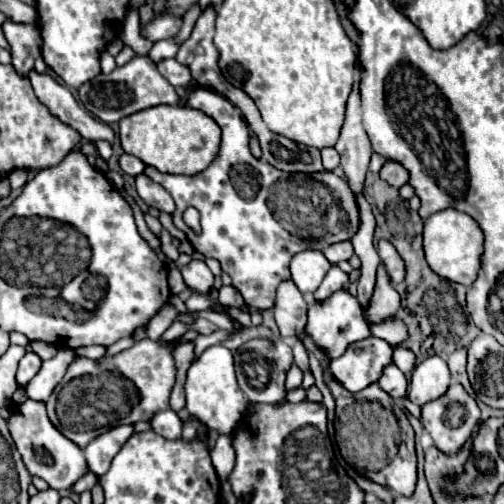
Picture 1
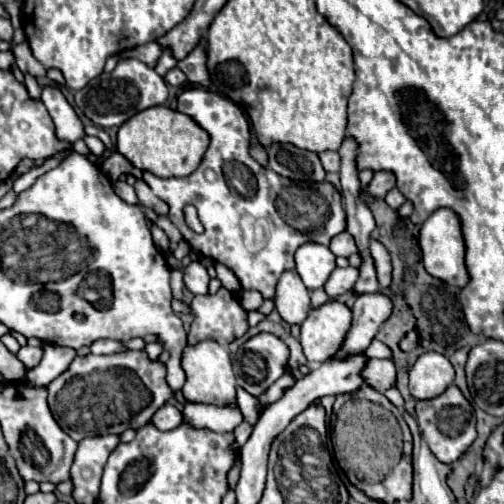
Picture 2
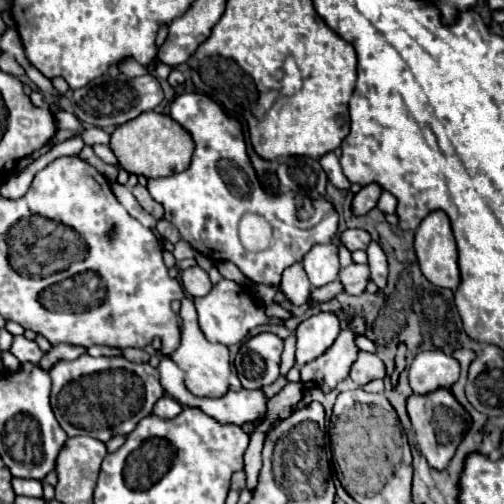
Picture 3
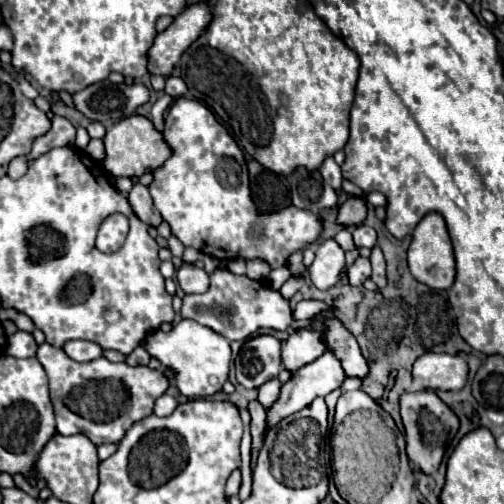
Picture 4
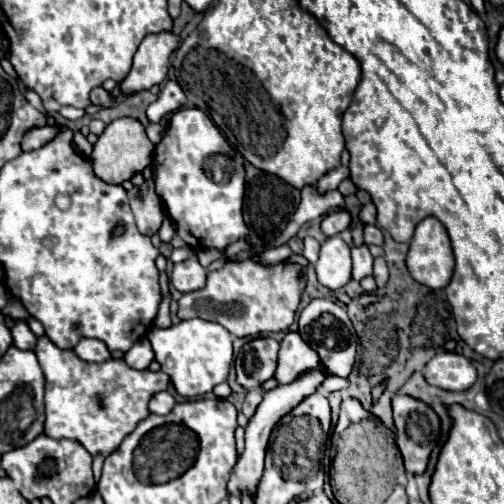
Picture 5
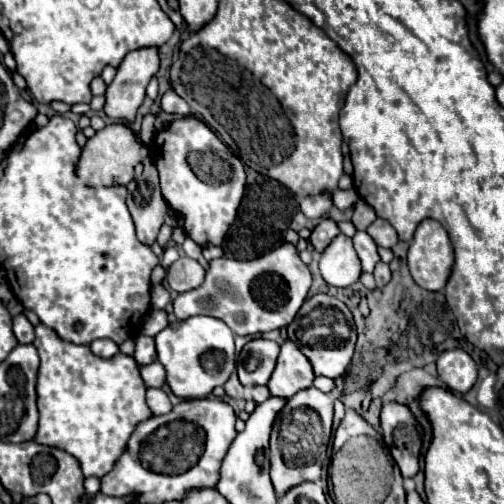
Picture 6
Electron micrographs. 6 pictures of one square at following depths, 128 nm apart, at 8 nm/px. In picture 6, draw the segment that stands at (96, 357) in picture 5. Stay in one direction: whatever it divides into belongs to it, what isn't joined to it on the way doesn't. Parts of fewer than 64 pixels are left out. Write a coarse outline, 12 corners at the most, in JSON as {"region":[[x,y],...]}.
{"region":[[92,340],[94,356],[112,358],[118,354],[118,344],[112,340]]}

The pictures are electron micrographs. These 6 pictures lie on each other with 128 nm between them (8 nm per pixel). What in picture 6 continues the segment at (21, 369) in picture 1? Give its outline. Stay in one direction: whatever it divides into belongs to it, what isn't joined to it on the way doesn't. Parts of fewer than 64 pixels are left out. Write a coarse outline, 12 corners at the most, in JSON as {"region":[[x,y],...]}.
{"region":[[24,314],[14,318],[14,334],[20,344],[34,342],[34,326]]}

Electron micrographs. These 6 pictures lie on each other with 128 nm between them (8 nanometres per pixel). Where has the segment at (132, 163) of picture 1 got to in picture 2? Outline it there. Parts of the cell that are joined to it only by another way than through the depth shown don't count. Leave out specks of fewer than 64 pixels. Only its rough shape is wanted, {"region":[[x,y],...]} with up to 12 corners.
{"region":[[118,152],[100,166],[116,182],[120,174],[142,179],[143,172]]}

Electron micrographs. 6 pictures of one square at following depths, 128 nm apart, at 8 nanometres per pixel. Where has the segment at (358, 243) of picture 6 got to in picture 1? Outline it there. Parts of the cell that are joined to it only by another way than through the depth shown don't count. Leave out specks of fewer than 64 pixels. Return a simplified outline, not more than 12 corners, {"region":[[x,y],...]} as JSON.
{"region":[[332,266],[314,292],[316,302],[326,300],[348,284],[348,274]]}

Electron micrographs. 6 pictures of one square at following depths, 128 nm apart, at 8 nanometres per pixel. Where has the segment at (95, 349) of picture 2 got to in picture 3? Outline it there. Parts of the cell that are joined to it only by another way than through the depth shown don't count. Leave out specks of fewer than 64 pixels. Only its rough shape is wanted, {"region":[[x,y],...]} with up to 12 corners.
{"region":[[122,348],[130,362],[148,362],[150,356],[140,348]]}

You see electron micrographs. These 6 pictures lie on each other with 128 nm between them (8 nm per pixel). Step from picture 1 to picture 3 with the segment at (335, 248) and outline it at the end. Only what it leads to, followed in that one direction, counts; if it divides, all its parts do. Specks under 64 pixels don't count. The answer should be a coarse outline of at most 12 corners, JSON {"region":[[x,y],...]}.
{"region":[[344,230],[340,244],[350,252],[366,250],[370,236],[364,230]]}

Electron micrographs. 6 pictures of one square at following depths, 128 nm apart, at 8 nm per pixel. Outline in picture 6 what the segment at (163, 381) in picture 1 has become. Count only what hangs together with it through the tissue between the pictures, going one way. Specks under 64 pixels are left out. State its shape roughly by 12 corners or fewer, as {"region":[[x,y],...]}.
{"region":[[36,326],[38,444],[102,478],[152,416],[132,356]]}

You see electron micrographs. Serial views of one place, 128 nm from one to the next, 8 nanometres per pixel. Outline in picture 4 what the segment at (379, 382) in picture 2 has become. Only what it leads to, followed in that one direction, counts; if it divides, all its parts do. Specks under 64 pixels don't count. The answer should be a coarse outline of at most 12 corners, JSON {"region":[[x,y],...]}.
{"region":[[336,316],[326,322],[328,348],[346,376],[368,376],[368,360]]}

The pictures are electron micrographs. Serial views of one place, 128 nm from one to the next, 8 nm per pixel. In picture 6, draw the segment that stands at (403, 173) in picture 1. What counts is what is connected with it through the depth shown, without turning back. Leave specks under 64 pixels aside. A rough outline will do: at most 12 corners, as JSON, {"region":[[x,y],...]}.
{"region":[[322,218],[310,242],[322,252],[338,234],[332,218]]}

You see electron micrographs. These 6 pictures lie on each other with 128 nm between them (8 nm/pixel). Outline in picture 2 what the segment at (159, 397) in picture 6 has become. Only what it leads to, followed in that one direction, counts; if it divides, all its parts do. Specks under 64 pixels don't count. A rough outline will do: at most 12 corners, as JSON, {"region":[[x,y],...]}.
{"region":[[164,404],[152,424],[158,430],[174,430],[182,424],[176,406]]}

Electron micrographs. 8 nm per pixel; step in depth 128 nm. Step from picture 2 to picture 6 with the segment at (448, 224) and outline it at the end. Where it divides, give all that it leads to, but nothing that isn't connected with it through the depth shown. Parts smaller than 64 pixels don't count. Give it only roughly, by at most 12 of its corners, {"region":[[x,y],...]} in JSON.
{"region":[[420,222],[408,268],[424,290],[442,290],[454,252],[442,224]]}

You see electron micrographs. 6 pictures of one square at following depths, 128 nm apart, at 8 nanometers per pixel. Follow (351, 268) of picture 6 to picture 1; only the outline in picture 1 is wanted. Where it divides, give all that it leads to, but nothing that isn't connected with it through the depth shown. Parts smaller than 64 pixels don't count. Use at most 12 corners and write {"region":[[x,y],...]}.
{"region":[[318,250],[298,252],[290,262],[292,282],[314,292],[330,270]]}

